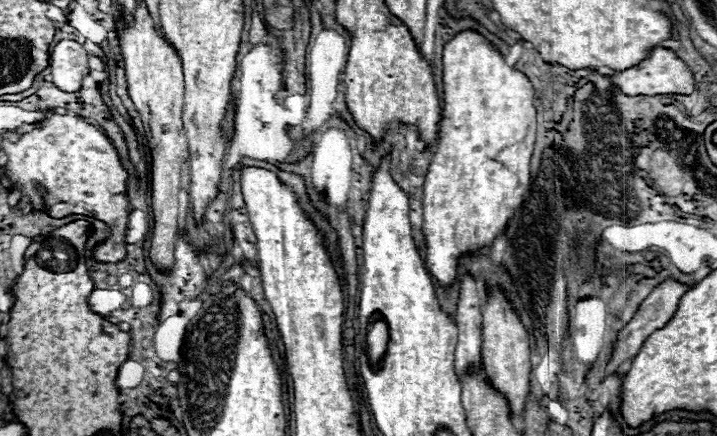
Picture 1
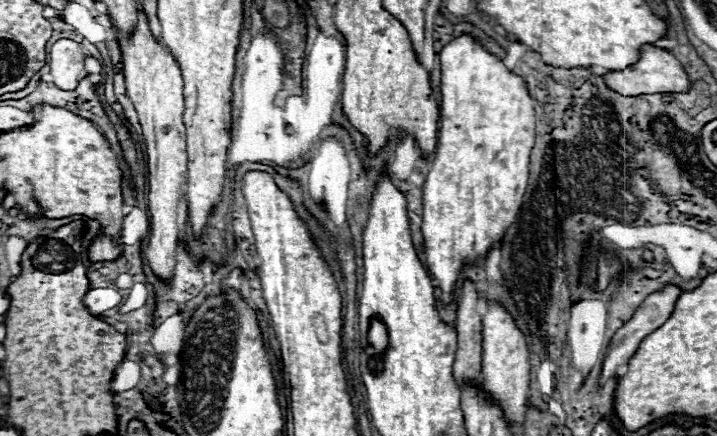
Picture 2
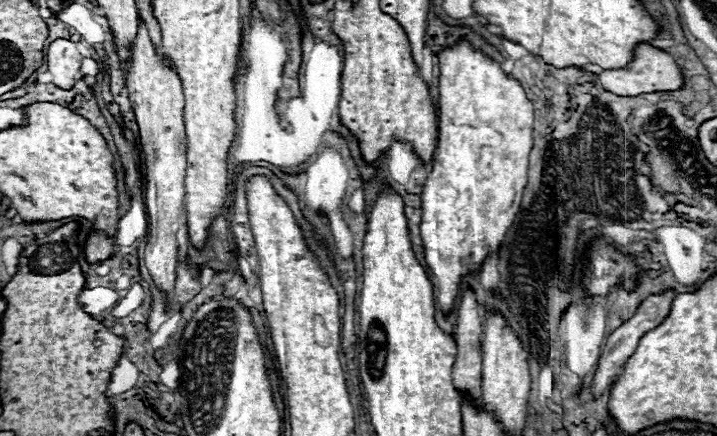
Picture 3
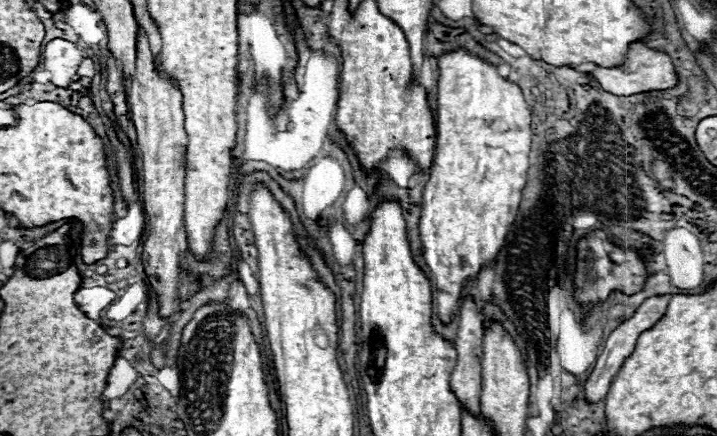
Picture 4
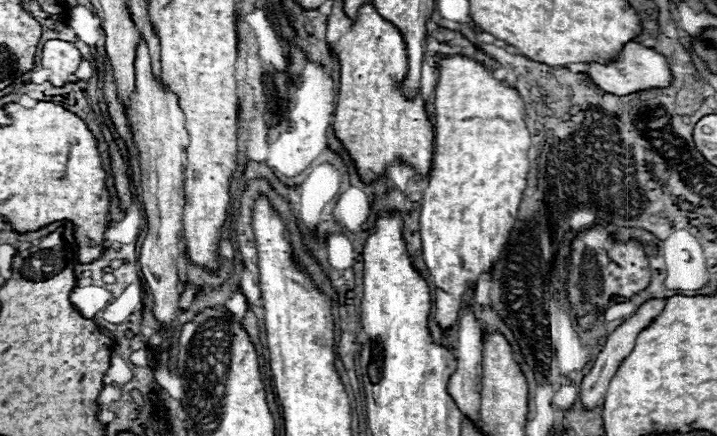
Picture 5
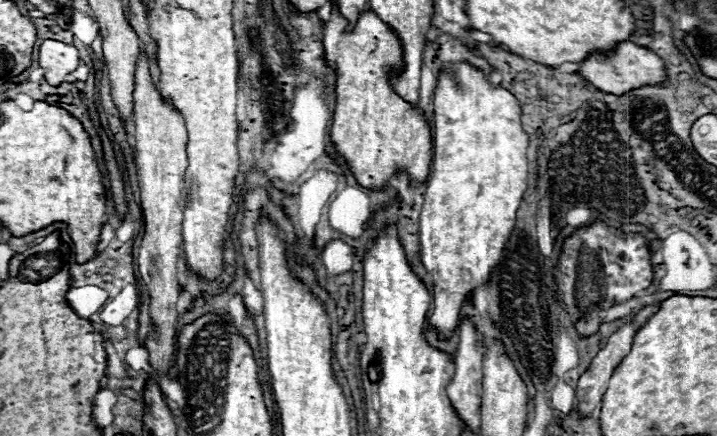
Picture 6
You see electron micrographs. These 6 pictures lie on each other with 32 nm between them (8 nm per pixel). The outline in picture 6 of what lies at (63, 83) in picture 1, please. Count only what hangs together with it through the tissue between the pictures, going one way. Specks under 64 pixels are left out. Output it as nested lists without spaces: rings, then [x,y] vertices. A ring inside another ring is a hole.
[[[44,40],[38,48],[38,64],[46,76],[46,82],[58,86],[64,78],[76,70],[80,62],[78,50],[72,44],[64,44],[58,40]]]

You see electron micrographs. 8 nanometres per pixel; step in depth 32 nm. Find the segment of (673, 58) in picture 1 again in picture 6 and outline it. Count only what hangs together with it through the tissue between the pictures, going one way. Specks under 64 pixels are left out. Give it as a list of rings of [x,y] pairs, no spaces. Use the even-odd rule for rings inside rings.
[[[620,42],[612,52],[608,54],[598,54],[594,52],[592,56],[588,56],[586,60],[580,62],[580,68],[576,70],[578,76],[582,76],[586,82],[594,84],[594,88],[606,92],[606,94],[624,94],[626,90],[632,90],[632,88],[638,88],[638,86],[644,86],[644,84],[662,84],[666,80],[666,72],[664,72],[664,64],[662,60],[642,48],[642,46],[636,46],[632,42]]]

